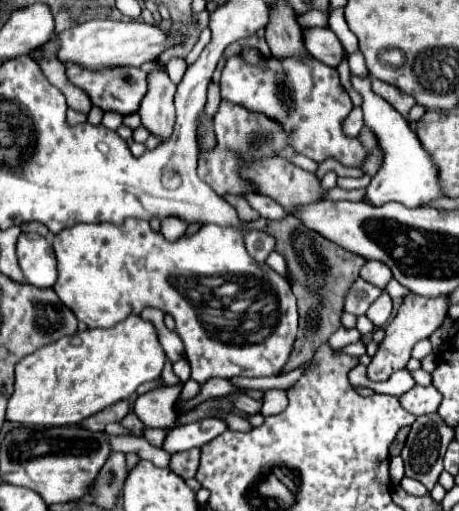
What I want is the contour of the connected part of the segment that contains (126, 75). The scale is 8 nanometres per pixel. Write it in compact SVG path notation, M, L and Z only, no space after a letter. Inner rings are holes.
M66 62L66 76L74 86L80 86L90 102L94 106L98 106L102 112L116 112L122 116L128 114L136 114L138 106L144 98L144 94L148 92L148 82L146 82L146 72L142 72L140 68L132 68L132 66L118 66L118 68L102 68L102 70L88 70L80 64L74 62Z

